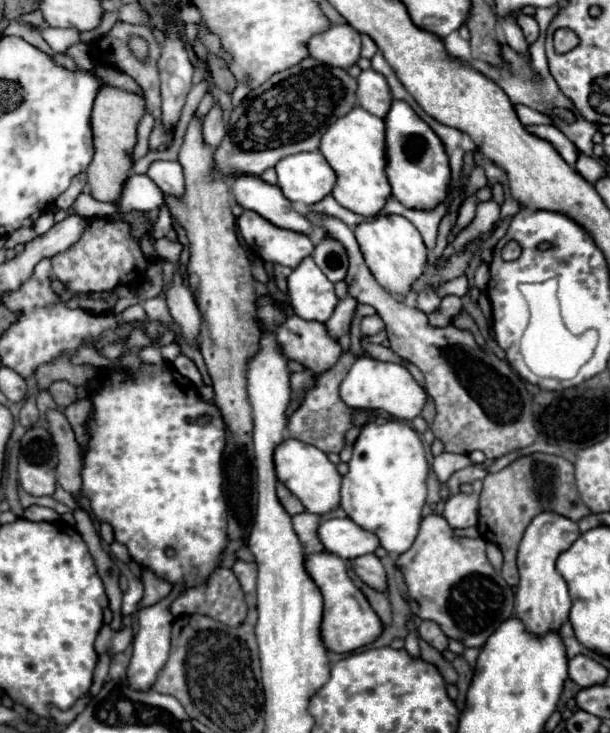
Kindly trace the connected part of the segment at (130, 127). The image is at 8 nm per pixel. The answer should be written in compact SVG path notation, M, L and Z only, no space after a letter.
M103 86L99 90L95 104L93 104L93 114L91 114L95 156L87 168L89 190L95 200L99 200L99 202L117 202L119 200L123 184L133 166L131 152L137 144L137 124L143 118L143 114L145 114L145 102L141 96L123 92L113 86Z

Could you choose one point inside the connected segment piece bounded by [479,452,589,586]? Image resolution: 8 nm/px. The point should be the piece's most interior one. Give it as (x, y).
(511, 498)

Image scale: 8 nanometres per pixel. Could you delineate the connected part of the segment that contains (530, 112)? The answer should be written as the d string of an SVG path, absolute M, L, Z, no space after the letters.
M517 104L517 106L515 106L515 110L517 110L519 120L521 120L525 126L531 126L531 124L553 124L553 118L549 118L547 114L535 112L533 108L527 108L527 106Z

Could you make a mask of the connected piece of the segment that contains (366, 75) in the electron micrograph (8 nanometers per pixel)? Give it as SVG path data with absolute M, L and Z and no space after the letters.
M363 70L357 78L357 84L357 104L373 116L385 118L393 102L391 90L387 88L387 80L383 80L383 76L379 76L379 72L375 70Z

